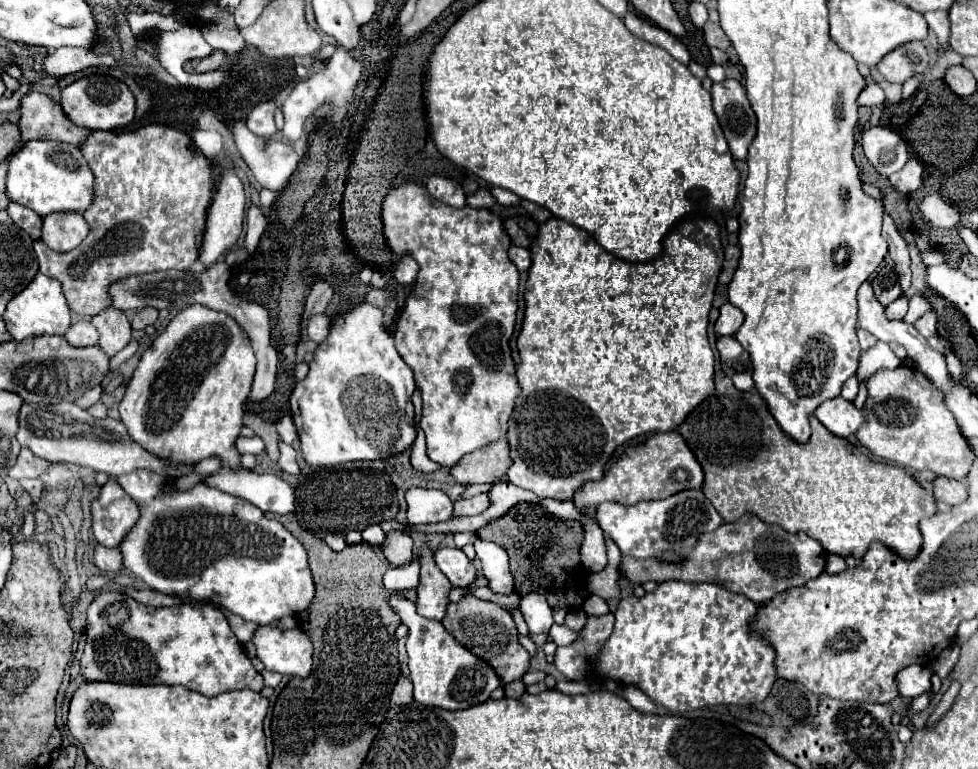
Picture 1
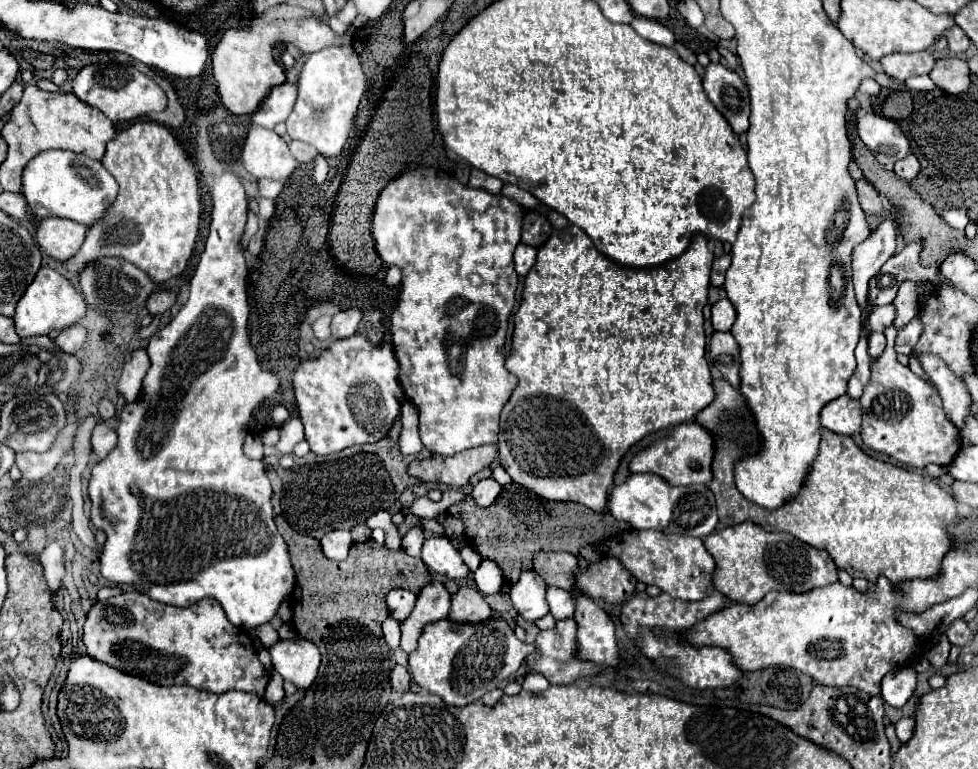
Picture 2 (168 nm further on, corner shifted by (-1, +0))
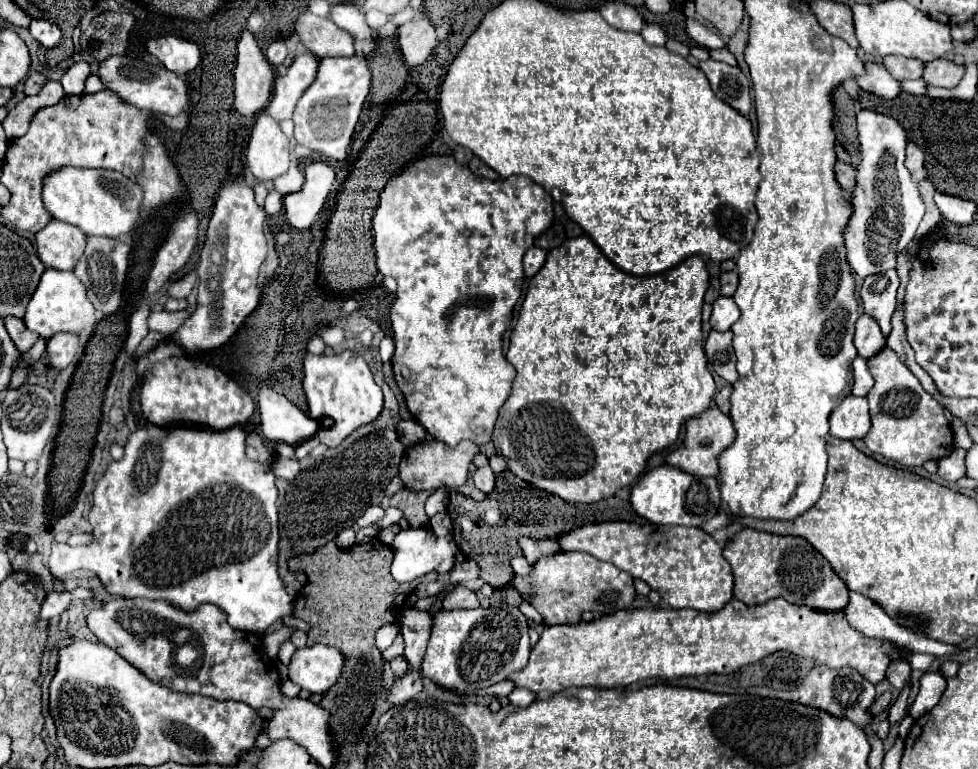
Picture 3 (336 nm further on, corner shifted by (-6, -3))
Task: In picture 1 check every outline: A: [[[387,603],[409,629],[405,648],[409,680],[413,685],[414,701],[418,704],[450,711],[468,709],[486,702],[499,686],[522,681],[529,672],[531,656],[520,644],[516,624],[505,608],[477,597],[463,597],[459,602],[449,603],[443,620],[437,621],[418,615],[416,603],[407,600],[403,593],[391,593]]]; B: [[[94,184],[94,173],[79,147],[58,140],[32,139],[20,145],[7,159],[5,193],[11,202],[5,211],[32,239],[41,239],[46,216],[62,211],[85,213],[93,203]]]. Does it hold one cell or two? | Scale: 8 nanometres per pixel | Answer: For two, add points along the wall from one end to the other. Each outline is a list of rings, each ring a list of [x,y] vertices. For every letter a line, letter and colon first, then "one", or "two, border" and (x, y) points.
A: two, border (441, 621), (441, 625), (450, 634), (469, 651), (488, 664), (501, 685)
B: two, border (11, 202), (15, 201), (25, 205), (43, 218)

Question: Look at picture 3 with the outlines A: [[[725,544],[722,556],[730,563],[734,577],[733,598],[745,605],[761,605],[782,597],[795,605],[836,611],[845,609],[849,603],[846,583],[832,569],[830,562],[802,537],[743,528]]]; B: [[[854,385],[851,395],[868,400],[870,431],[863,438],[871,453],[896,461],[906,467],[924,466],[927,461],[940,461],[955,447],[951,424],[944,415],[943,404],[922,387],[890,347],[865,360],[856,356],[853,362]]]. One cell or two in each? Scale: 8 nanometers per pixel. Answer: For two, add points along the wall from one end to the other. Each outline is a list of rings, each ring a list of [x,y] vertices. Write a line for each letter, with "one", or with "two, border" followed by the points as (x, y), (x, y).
A: one
B: two, border (867, 360), (867, 367), (873, 378), (873, 385), (864, 397)

